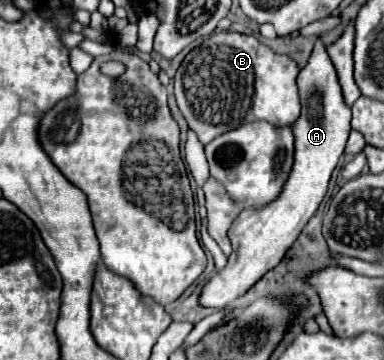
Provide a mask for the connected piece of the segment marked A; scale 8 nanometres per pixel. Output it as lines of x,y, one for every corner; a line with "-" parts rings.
321,41
315,43
307,65
301,69
297,87
301,99
301,115
293,123
295,163
289,179
283,185
283,191
271,203
241,211
241,215
231,225
229,239
233,243
233,253
229,255
225,269
213,275
211,281
203,287
201,305
205,307
225,309
235,297
243,295
257,279
261,279
269,269
277,267
283,261
287,249
297,241
299,233
323,201
331,173
343,155
351,131
351,107
347,107
343,99
335,67

